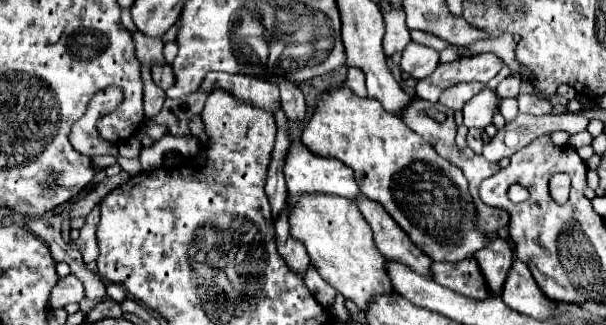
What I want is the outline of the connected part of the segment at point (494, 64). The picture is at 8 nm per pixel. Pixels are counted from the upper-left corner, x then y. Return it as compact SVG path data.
M477 54L471 58L459 58L449 64L439 64L431 78L419 82L419 98L427 102L437 102L439 94L457 82L483 82L487 84L499 74L503 62L495 54Z

